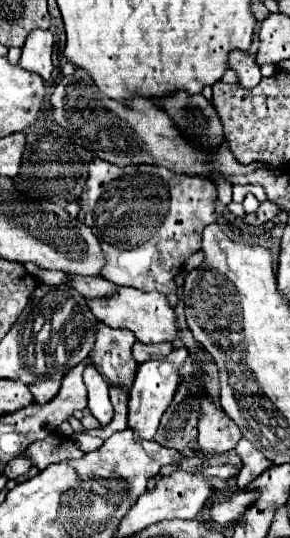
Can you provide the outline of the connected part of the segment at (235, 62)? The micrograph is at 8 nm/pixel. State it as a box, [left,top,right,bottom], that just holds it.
[229,26,261,89]

